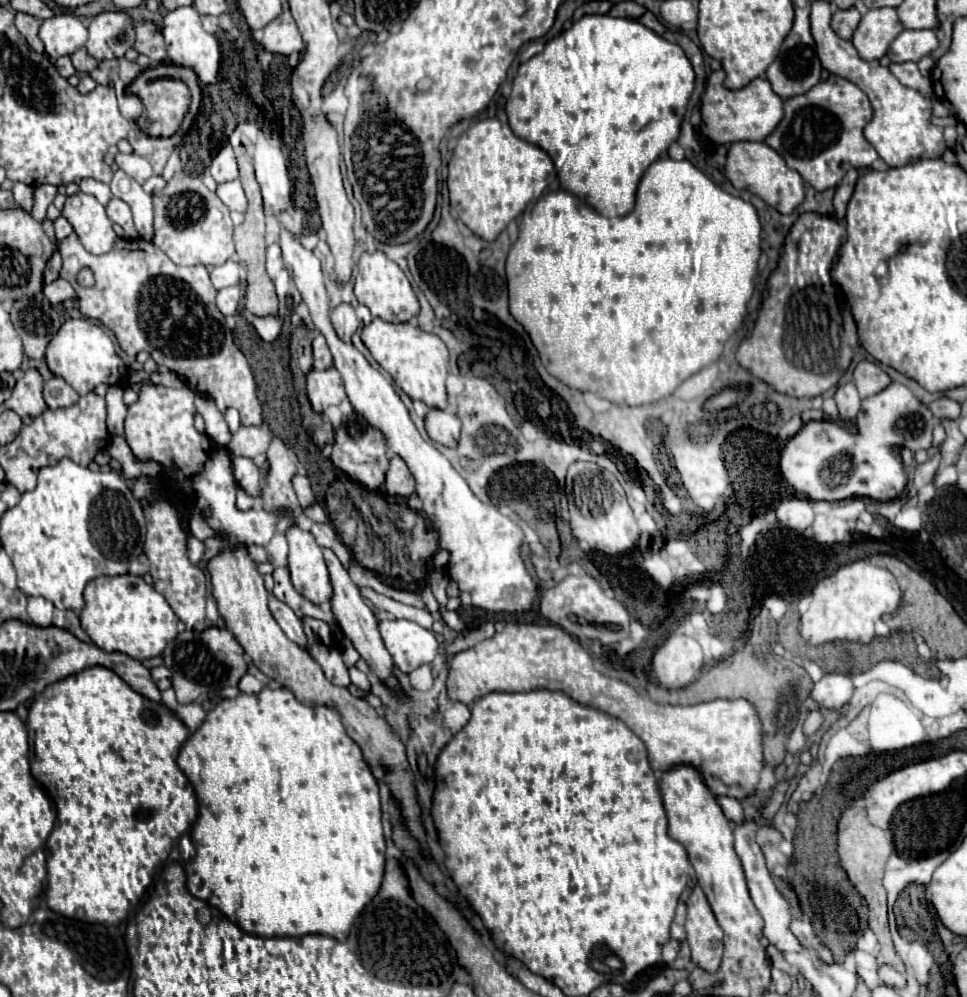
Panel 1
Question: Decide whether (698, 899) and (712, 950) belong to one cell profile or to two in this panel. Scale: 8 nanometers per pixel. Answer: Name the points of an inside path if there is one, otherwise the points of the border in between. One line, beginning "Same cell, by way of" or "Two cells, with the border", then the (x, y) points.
Same cell, by way of (705, 925), (706, 944)

